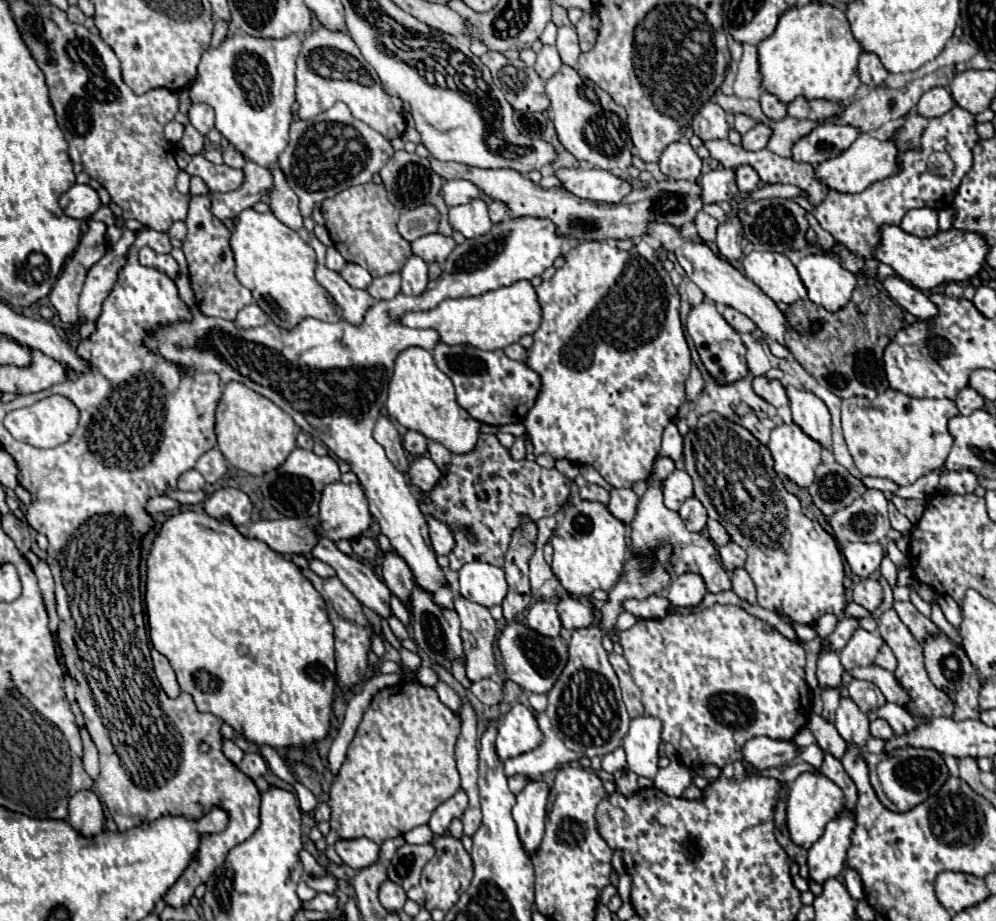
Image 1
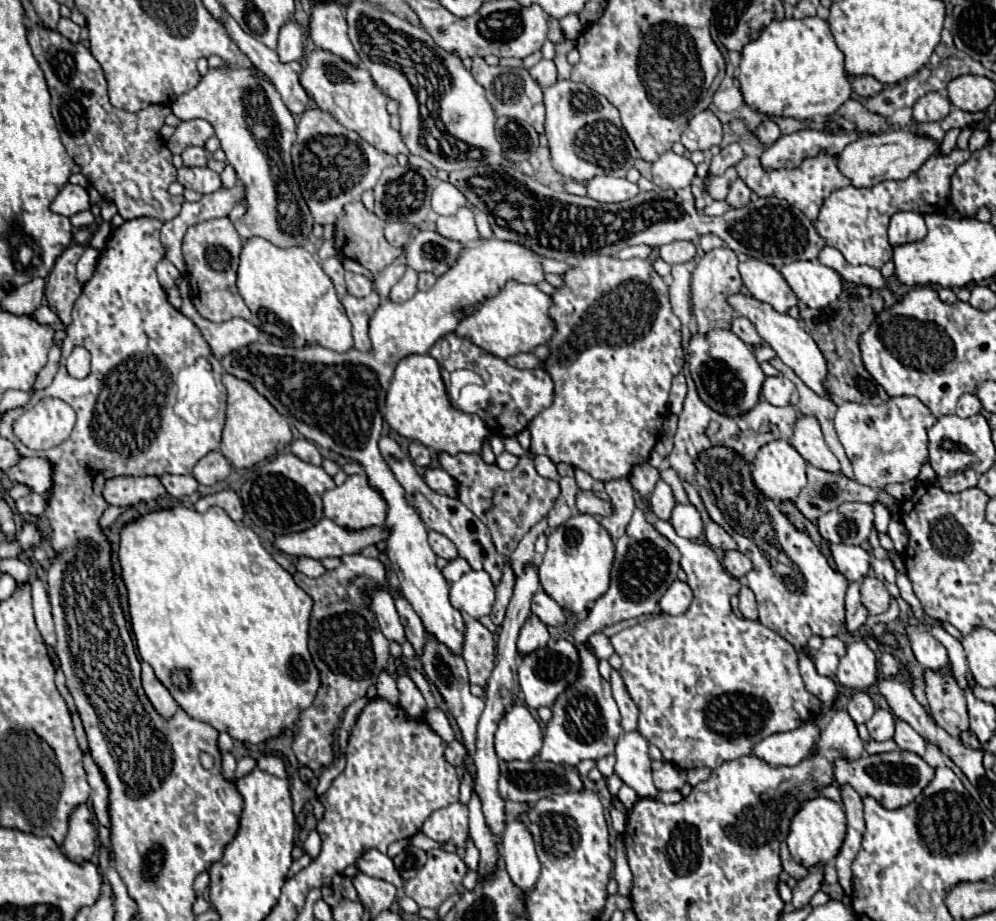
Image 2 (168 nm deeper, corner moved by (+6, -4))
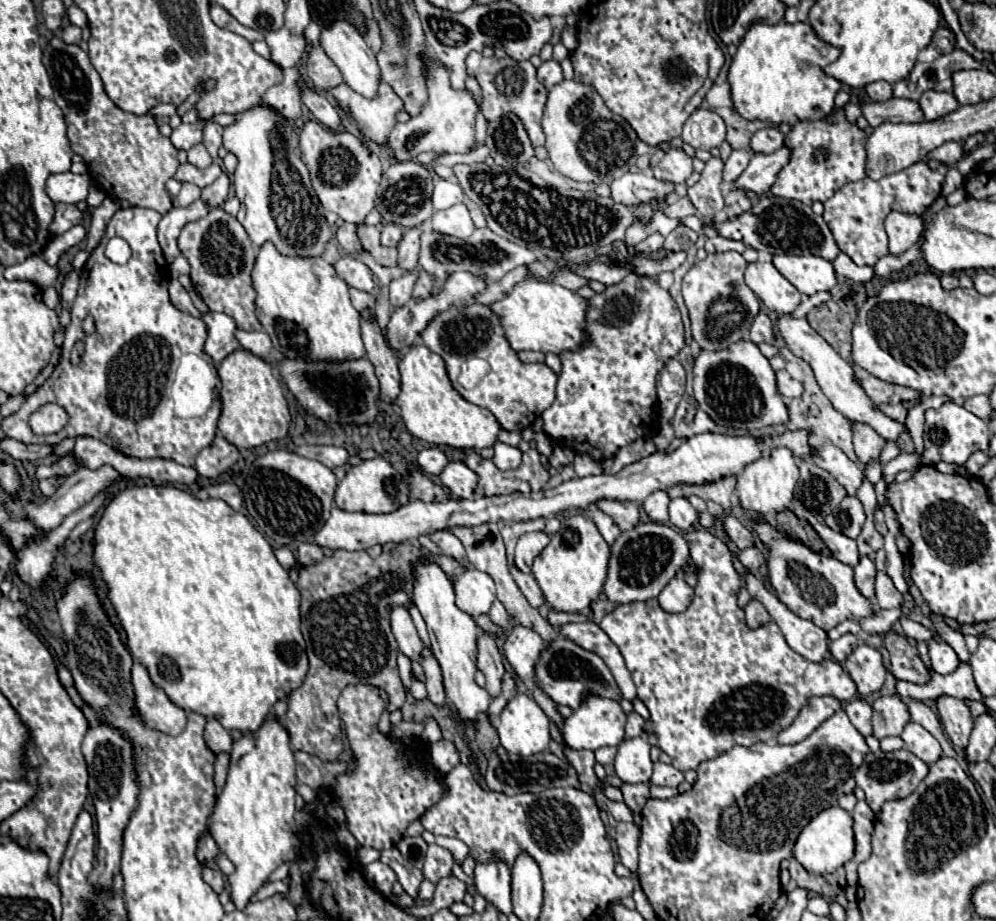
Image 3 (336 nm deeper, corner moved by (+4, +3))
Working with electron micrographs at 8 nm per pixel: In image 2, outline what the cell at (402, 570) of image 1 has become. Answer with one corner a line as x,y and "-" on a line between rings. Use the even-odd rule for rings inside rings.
405,596
395,598
395,608
397,608
397,614
399,614
401,624
405,628
407,640
413,644
417,656
421,656
421,650
425,646
425,628
423,628
421,618
413,610
413,606
409,606
409,600

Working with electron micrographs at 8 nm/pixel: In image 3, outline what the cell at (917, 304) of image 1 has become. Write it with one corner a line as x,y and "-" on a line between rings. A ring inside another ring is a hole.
841,253
835,261
833,261
833,267
835,267
835,273
851,279
851,281
857,281
857,283
865,283
873,277
873,269
871,267
859,267
851,261
849,255

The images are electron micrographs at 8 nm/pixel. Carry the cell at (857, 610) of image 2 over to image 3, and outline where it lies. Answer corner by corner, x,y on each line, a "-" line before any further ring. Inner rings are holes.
861,555
859,563
855,565
855,585
869,599
875,599
875,573
875,563
867,555

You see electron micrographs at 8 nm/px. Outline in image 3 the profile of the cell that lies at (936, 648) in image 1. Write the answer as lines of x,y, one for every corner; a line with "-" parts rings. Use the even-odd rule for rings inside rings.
939,697
937,711
953,747
965,749
969,741
969,733
973,729
973,717
967,705
955,697

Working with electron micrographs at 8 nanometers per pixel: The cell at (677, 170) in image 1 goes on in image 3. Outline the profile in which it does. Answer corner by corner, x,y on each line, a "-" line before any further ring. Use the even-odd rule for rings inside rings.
671,149
665,153
661,163
653,169
653,175
661,181
685,183
693,173
693,159
683,149

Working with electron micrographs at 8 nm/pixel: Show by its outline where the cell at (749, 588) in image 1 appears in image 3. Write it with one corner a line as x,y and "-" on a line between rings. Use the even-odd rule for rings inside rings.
751,599
751,603
745,607
745,615
747,615
747,625
751,627
751,629
757,629
757,627
761,627
761,625
765,625
765,623
769,623
771,621
771,615
765,611
765,607
759,603
759,601
755,601
755,599

